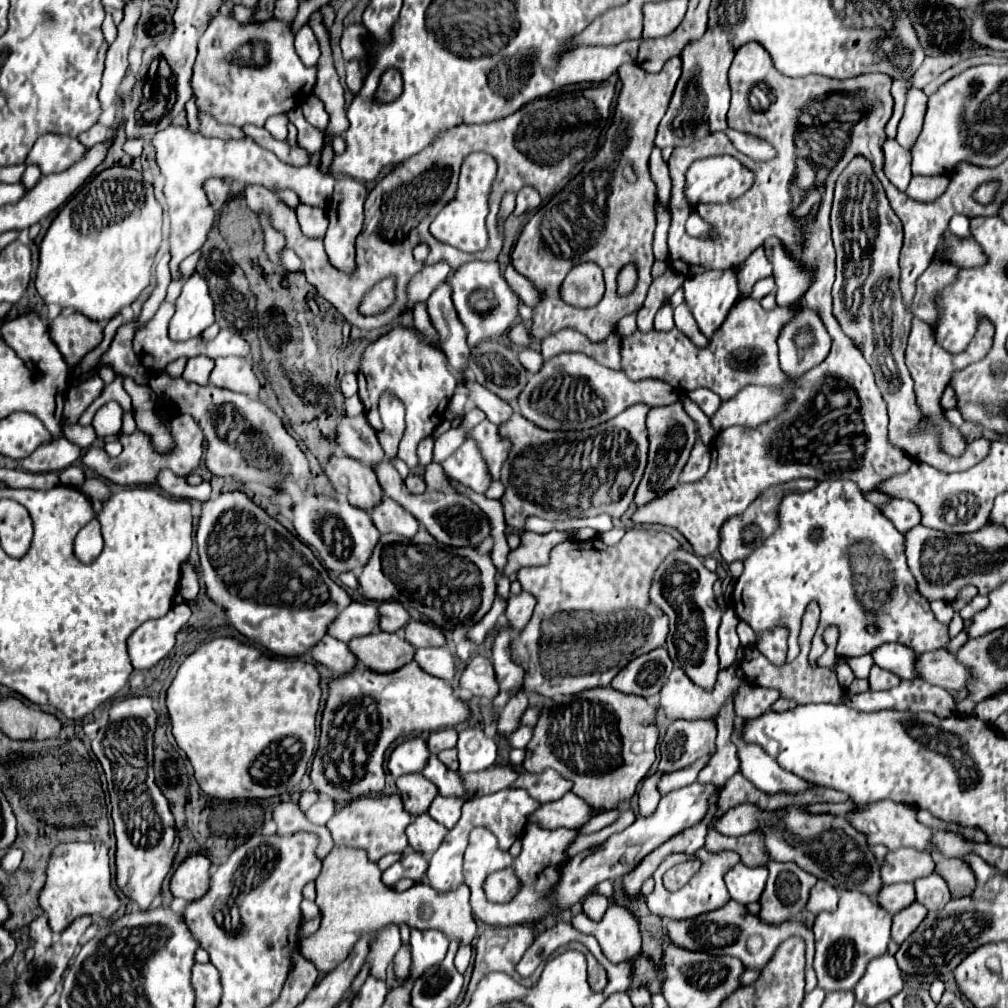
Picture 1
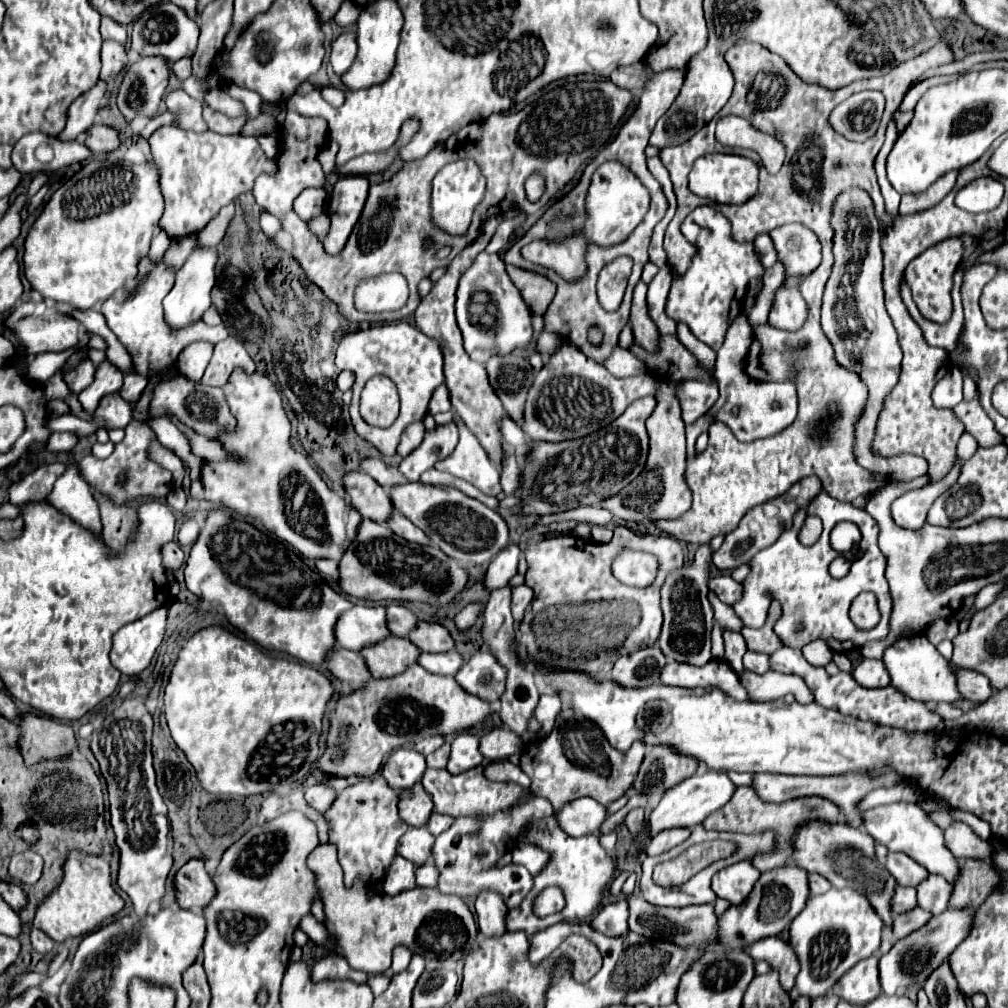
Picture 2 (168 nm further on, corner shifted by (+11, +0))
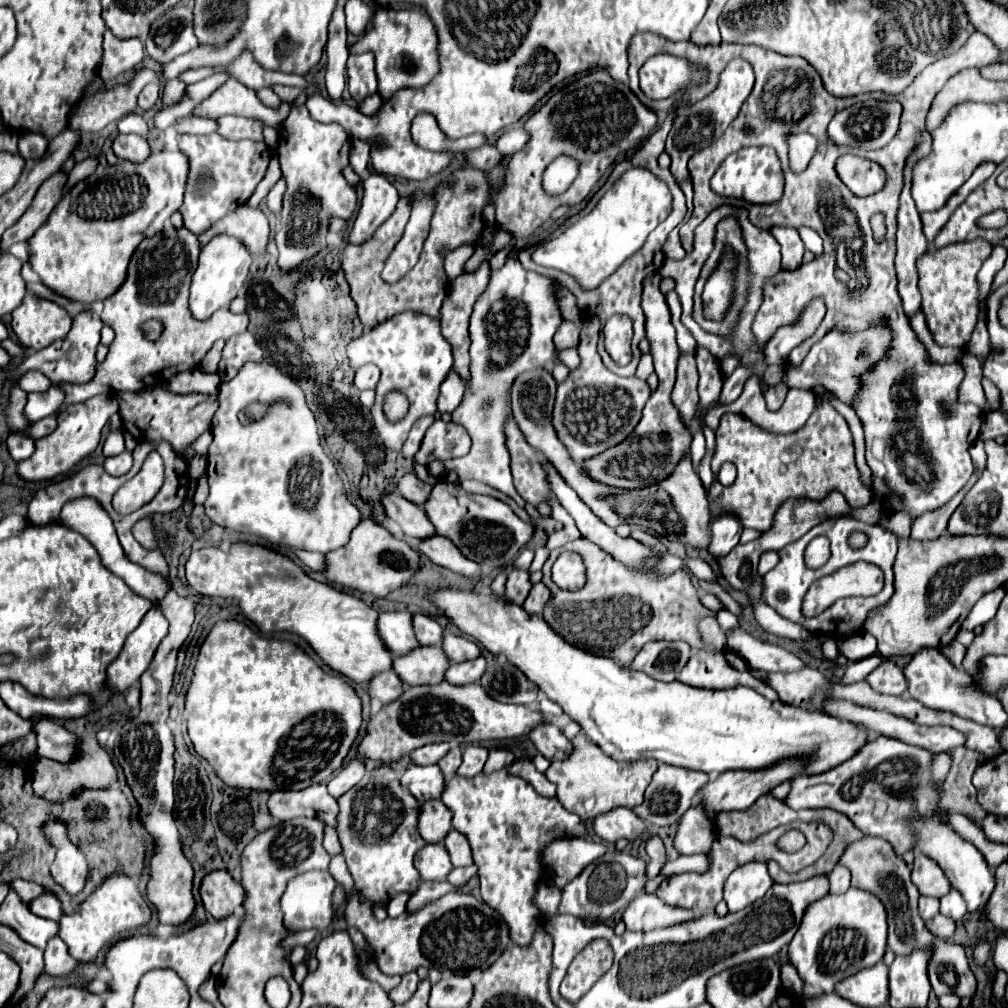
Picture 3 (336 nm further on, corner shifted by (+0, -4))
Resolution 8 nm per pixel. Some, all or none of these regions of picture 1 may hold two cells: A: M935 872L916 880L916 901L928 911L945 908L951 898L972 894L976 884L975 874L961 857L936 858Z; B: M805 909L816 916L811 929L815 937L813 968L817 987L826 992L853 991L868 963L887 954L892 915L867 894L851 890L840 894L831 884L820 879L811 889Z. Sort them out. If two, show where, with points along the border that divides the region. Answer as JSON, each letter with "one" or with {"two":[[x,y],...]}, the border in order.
{"A":{"two":[[935,870],[947,884],[951,897]]},"B":{"two":[[840,894],[833,911],[822,911],[816,916]]}}

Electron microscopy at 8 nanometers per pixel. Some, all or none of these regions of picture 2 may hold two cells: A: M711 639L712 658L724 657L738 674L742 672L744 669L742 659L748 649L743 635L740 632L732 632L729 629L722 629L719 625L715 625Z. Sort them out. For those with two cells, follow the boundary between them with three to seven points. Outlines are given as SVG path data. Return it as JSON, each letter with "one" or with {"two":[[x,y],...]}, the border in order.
{"A":{"two":[[722,629],[721,636],[724,656]]}}

